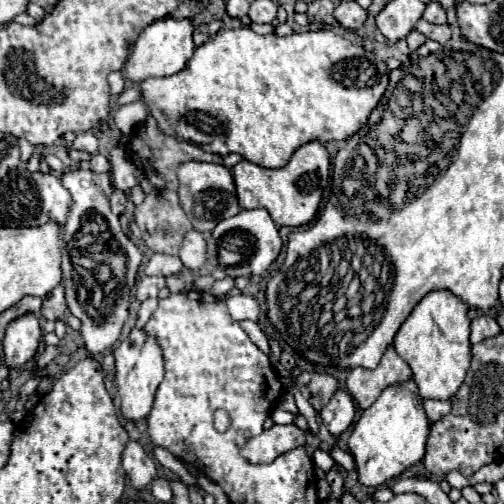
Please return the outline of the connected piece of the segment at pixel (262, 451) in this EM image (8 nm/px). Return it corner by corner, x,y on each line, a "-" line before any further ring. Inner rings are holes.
296,424
272,426
270,430
264,430
260,436
250,438
242,448
242,456
252,464
268,464
276,460
280,454
304,444
306,432
300,430

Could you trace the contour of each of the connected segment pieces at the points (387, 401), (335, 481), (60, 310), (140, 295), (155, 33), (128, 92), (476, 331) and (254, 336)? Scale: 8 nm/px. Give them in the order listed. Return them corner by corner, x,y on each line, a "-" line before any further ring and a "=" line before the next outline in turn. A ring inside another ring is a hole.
410,378
406,382
388,386
380,398
364,410
348,440
360,482
366,486
384,486
388,480
420,462
424,458
428,434
430,420
424,412
416,382
=
338,468
326,472
326,480
328,480
328,484
330,484
330,498
328,498
328,500
340,500
342,488
344,488
344,480
342,480
=
58,284
58,286
48,294
48,298
44,300
40,314
42,314
46,320
64,320
66,310
68,310
68,308
66,308
66,300
64,300
64,284
=
144,276
138,284
136,284
136,298
142,302
146,298
156,298
158,292
166,286
166,278
164,276
=
170,16
146,26
128,56
128,62
124,66
124,76
138,84
140,80
146,80
150,76
164,78
182,72
190,62
190,58
194,56
194,40
192,40
194,28
196,26
192,18
170,18
=
132,87
129,89
124,90
117,99
117,103
119,105
125,105
134,101
138,101
141,99
141,92
139,88
=
478,316
472,320
472,332
470,332
470,342
478,344
490,336
500,334
502,328
498,326
498,322
492,316
=
243,320
240,321
240,326
248,334
248,336
250,336
252,342
254,342
262,352
265,354
270,352
269,341
258,324
254,325
254,322
250,320

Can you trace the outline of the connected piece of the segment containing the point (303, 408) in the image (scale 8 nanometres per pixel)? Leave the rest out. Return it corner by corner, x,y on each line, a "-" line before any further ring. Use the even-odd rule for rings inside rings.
294,384
289,392
293,395
295,404
299,412
307,419
309,431
317,436
319,434
319,425
316,421
317,412
313,406
305,399
296,384

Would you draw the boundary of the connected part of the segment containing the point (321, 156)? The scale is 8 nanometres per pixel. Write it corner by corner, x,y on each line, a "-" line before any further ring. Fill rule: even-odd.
312,140
308,144
302,144
292,154
290,162
282,168
262,168
258,164
242,160
232,168
232,172
236,182
238,204
242,208
266,208
274,224
278,226
304,226
314,220
322,202
324,188
330,182
330,154
322,142

